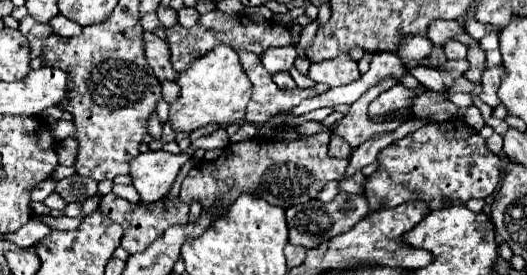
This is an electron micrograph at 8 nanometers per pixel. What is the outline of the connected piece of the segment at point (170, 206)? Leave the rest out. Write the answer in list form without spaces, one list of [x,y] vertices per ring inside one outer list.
[[[114,193],[100,197],[100,211],[108,215],[112,223],[118,223],[124,227],[122,247],[134,255],[138,251],[144,251],[152,241],[162,237],[162,233],[172,225],[186,225],[188,223],[188,205],[184,205],[180,199],[160,199],[152,205],[146,203],[130,203],[126,199],[116,197]]]

